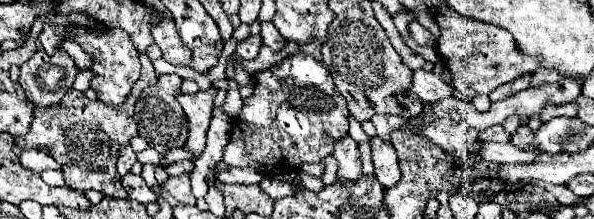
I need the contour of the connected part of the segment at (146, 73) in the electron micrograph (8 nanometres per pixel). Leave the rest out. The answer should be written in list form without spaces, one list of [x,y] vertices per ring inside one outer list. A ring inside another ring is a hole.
[[[141,52],[139,60],[141,60],[141,76],[139,76],[139,80],[133,84],[133,88],[131,88],[131,96],[141,96],[141,92],[143,92],[147,86],[151,86],[151,84],[157,82],[155,68],[153,68],[151,60],[145,56],[145,52]]]

